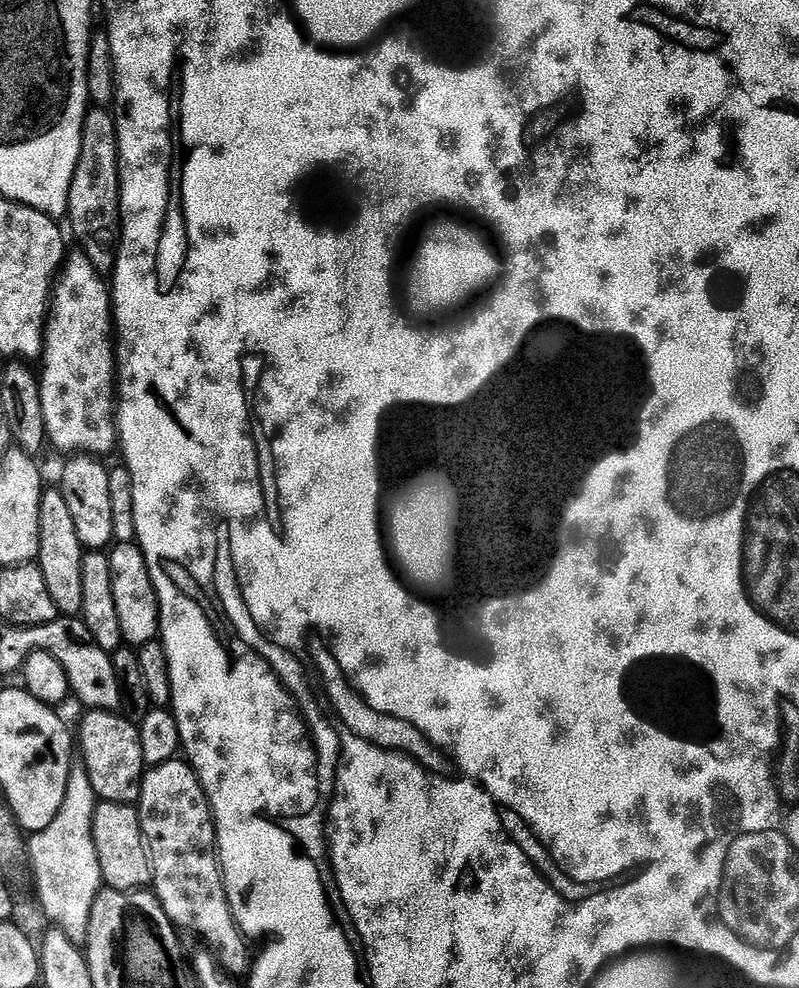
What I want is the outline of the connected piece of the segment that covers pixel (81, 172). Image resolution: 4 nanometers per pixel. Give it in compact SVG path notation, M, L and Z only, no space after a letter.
M89 107L84 118L84 137L80 147L78 166L74 170L72 185L68 191L67 223L72 223L72 232L80 239L79 247L97 272L108 274L116 267L116 252L114 245L118 240L118 229L122 220L120 209L120 178L117 169L120 167L120 154L116 151L116 118L111 111L104 108Z

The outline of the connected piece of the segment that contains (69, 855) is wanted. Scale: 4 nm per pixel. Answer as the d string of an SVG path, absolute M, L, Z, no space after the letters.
M83 763L72 765L66 798L46 830L27 837L28 859L34 877L34 891L49 921L63 928L75 944L83 945L88 939L90 914L96 896L102 891L102 877L98 850L94 846L92 819L96 813L98 797L90 786L88 772Z

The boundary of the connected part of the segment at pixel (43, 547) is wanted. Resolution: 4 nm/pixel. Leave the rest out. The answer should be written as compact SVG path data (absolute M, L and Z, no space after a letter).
M56 486L44 489L40 503L40 554L38 567L50 586L50 594L65 617L72 618L82 610L82 562L85 547L78 538L78 529L74 526L74 514L70 512L67 498Z

